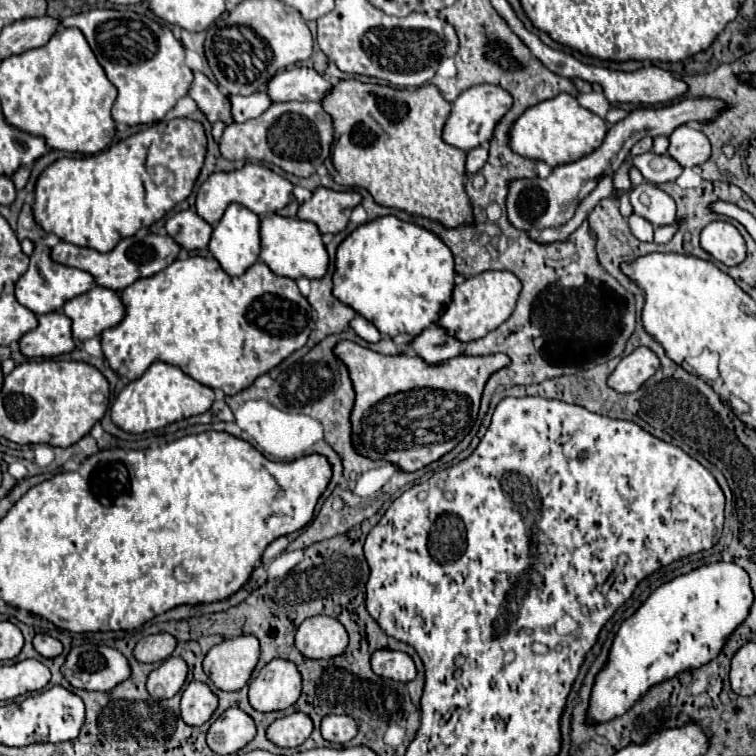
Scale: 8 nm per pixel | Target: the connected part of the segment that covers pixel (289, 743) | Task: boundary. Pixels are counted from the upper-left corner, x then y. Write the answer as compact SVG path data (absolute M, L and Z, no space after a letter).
M295 712L291 716L275 720L267 728L267 738L281 748L295 748L301 746L311 736L311 732L313 732L311 718L303 712Z

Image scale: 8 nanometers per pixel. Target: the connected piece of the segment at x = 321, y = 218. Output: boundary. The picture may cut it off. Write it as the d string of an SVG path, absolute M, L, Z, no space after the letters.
M317 188L309 200L305 200L297 216L301 220L309 220L317 224L319 232L341 232L347 222L351 210L361 202L361 194L357 192L335 192L329 188Z

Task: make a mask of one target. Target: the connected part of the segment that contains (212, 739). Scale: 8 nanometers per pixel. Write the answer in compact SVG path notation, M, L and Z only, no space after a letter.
M239 708L223 712L207 732L207 744L215 754L235 754L255 738L255 722Z

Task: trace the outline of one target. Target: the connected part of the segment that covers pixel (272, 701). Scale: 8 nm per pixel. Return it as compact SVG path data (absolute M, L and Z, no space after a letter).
M273 658L249 684L249 704L259 712L275 712L293 706L301 696L301 674L283 658Z

